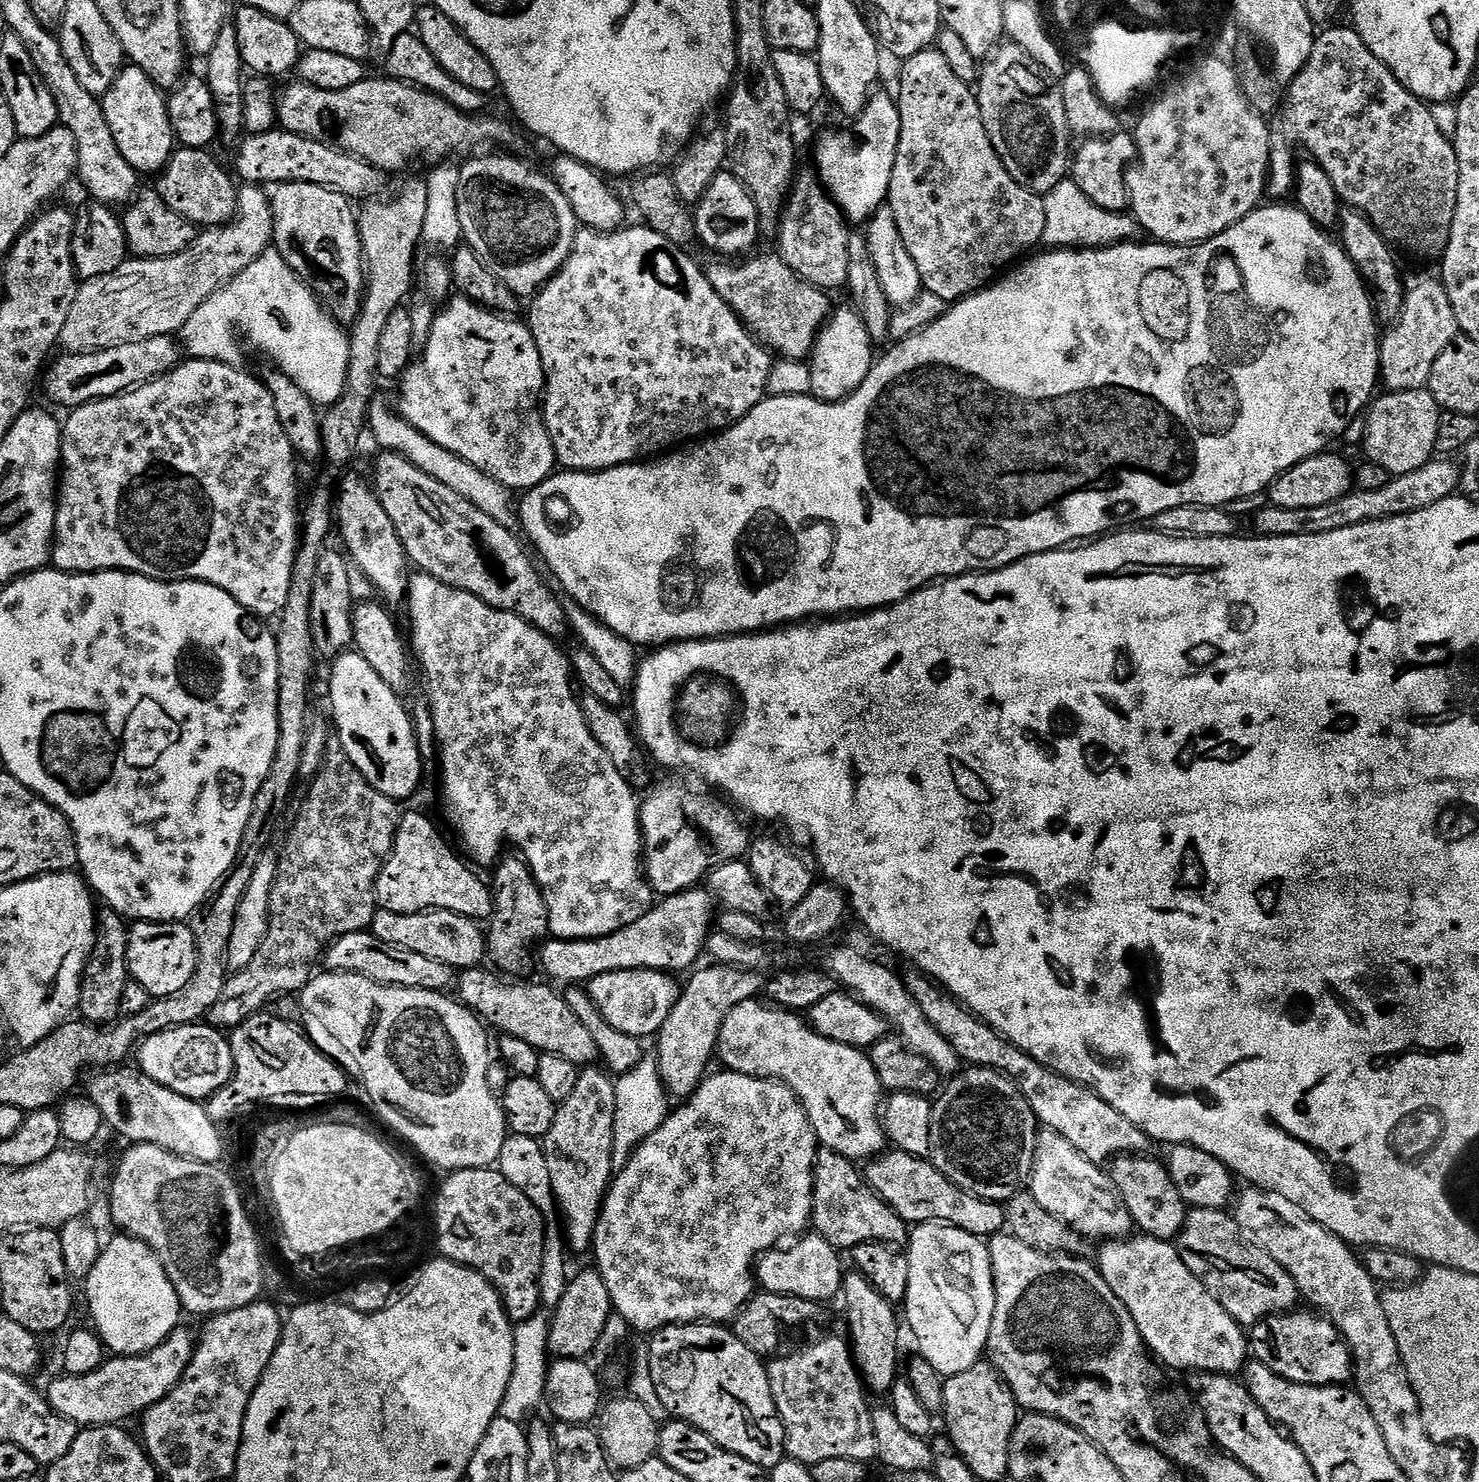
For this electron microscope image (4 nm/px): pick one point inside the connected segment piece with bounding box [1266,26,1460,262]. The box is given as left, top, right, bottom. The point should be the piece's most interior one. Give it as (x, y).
(1379, 143)

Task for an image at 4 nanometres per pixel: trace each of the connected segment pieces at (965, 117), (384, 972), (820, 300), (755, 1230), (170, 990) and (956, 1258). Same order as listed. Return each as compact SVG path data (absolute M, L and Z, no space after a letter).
M930 47L925 52L914 54L899 66L901 68L898 103L902 118L902 134L898 138L898 154L894 158L894 174L890 174L890 190L886 204L896 213L898 230L906 242L906 250L910 250L910 258L914 258L914 266L918 266L923 291L927 295L929 292L930 295L937 296L940 300L948 300L947 302L964 300L967 296L979 292L981 288L989 287L1001 275L1000 268L1007 269L1009 266L1015 265L1021 257L1033 251L1031 248L1035 244L1039 245L1043 241L1046 230L1044 198L1043 195L1022 187L1018 182L1014 182L1014 178L1010 178L1010 170L1006 170L1006 166L998 158L998 154L986 134L986 126L982 122L982 114L976 101L975 91L969 84L962 82L962 78L958 78L958 74L954 74L954 70L950 70L946 58L942 58L940 51L935 47Z
M371 930L346 934L335 940L324 953L322 964L329 972L349 972L386 986L417 988L431 992L447 993L458 979L457 969L446 966L446 962L434 962L434 958L414 954L414 950L402 950L402 946L390 946L390 942L382 942L382 938L375 936Z
M779 254L772 256L749 255L739 262L728 258L712 258L706 264L704 273L718 290L718 298L734 310L745 328L777 357L785 360L807 361L816 349L816 339L828 323L828 317L834 311L834 304L828 301L829 293L815 288L806 282L797 272L790 270Z
M713 1071L702 1081L693 1096L681 1103L684 1105L677 1112L676 1109L669 1111L662 1126L658 1126L654 1134L650 1134L650 1138L643 1140L632 1152L626 1166L615 1173L608 1194L604 1197L600 1220L596 1224L596 1237L592 1239L592 1248L596 1252L594 1268L602 1274L606 1290L610 1290L615 1315L621 1316L629 1329L636 1331L637 1328L640 1332L651 1334L671 1324L724 1324L735 1321L738 1313L757 1291L758 1281L754 1275L756 1261L765 1252L773 1251L781 1242L803 1233L809 1227L812 1218L812 1191L816 1185L818 1141L800 1099L796 1097L794 1090L790 1090L790 1086L781 1084L778 1080L759 1080L756 1076L719 1071Z
M136 922L128 930L128 971L153 998L178 994L196 973L196 943L191 927L184 922Z
M933 1222L917 1224L911 1229L906 1241L906 1255L910 1262L910 1286L902 1305L906 1324L912 1327L920 1343L919 1355L942 1378L957 1376L981 1363L988 1346L990 1322L994 1318L994 1278L987 1243L981 1237L972 1236L966 1230L953 1228L950 1224Z

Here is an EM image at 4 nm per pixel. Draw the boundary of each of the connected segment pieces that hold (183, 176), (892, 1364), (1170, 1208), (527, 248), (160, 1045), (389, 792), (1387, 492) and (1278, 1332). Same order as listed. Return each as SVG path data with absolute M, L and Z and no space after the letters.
M177 147L168 159L168 165L155 181L156 193L182 218L201 229L223 228L236 217L238 184L233 173L228 172L211 156L208 148Z
M859 1270L849 1271L845 1275L842 1289L843 1300L845 1306L848 1307L849 1333L847 1332L847 1335L850 1337L850 1347L867 1391L891 1393L898 1379L896 1367L900 1364L902 1320L897 1309Z
M1148 1154L1115 1157L1110 1164L1110 1175L1126 1202L1126 1210L1130 1210L1133 1225L1145 1236L1172 1242L1184 1229L1190 1208L1185 1204L1182 1194L1178 1194L1178 1186L1174 1186L1167 1163L1160 1161L1159 1164L1150 1157Z
M480 154L461 167L458 217L463 243L475 250L480 261L516 296L531 298L570 258L578 221L551 175L535 172L526 161L512 155L516 154Z
M207 1022L162 1030L162 1034L141 1040L139 1056L139 1071L154 1078L154 1082L174 1090L174 1094L201 1102L207 1101L207 1096L209 1099L221 1092L236 1072L231 1039Z
M355 650L343 652L331 661L332 673L328 676L328 700L332 703L332 720L335 739L344 747L344 753L354 762L354 766L378 790L378 794L386 794L386 798L397 802L405 802L420 788L420 775L424 772L425 761L420 754L416 741L416 732L412 728L412 717L409 709L404 709L401 697L370 667L366 658L362 658Z
M1433 458L1430 462L1426 462L1426 466L1418 466L1418 470L1410 470L1410 474L1393 476L1392 480L1386 482L1386 486L1382 486L1379 490L1356 488L1334 502L1326 502L1323 506L1309 506L1307 510L1282 510L1281 508L1265 506L1265 508L1257 510L1256 517L1252 520L1253 526L1256 527L1254 532L1256 536L1277 536L1278 538L1330 534L1330 530L1346 530L1346 526L1362 526L1362 522L1394 518L1402 514L1414 514L1414 510L1426 510L1430 506L1434 506L1434 502L1442 502L1446 498L1457 495L1460 488L1461 471L1461 465L1455 459Z
M1312 1310L1300 1311L1281 1312L1251 1325L1251 1355L1274 1374L1295 1384L1347 1385L1354 1376L1354 1361L1344 1335L1327 1316Z

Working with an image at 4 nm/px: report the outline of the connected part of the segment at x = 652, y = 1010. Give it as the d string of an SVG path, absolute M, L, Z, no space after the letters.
M639 968L638 970L618 970L610 974L602 974L588 981L586 990L592 1000L602 1010L602 1018L614 1026L614 1030L622 1030L622 1034L630 1034L637 1038L655 1037L666 1018L676 1005L681 989L671 975L666 972L655 972Z

